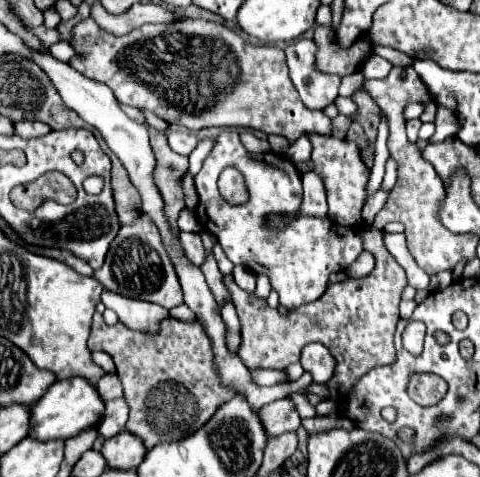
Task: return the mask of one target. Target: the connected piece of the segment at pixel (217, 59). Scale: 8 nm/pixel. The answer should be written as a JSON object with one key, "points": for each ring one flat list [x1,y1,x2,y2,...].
{"points":[[87,18,75,26,71,46,79,54,69,60,77,72,107,84,121,104,151,110,169,124,183,126,187,130,209,126,253,128,265,134,285,136,290,145,303,134,331,134,331,120,321,110,307,110,301,104,301,98,289,80,285,52,277,46,245,42,225,24,189,18,171,24,145,24,125,36,113,36,101,30,93,18]]}

